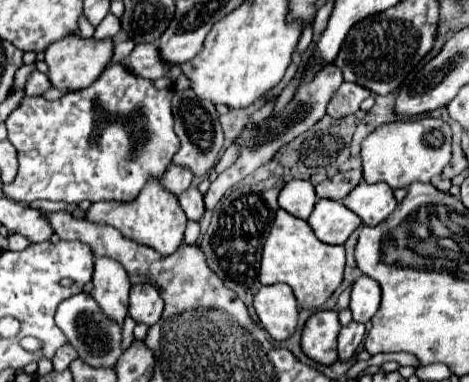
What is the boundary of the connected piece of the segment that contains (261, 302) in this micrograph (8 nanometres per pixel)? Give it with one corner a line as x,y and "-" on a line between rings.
268,285
254,295
254,309
260,325
272,339
288,339
298,323
298,303
288,285

